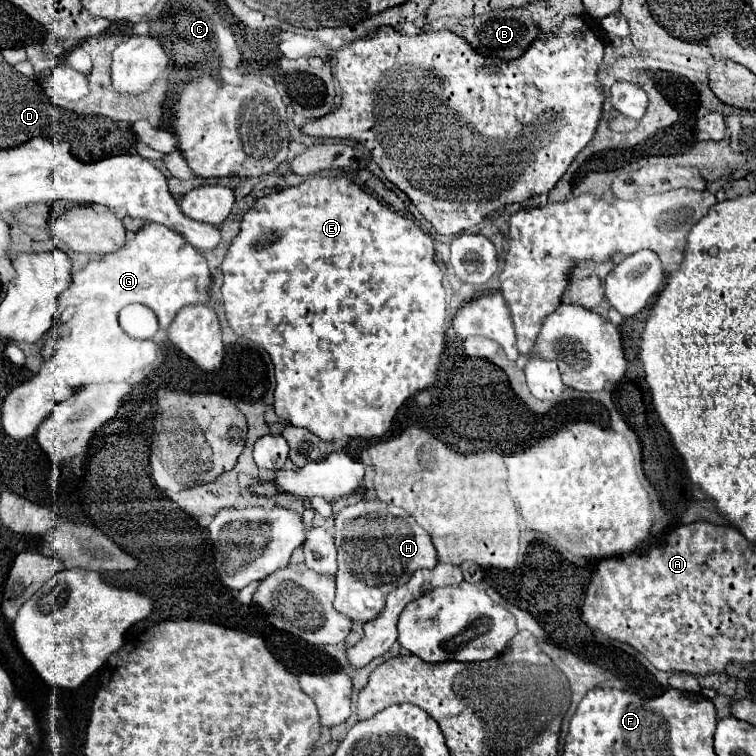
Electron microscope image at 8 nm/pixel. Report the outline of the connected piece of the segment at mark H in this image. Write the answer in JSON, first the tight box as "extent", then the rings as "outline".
{"extent":[335,501,437,623],"outline":[[[359,501],[335,513],[335,545],[339,553],[335,607],[359,623],[375,619],[383,611],[389,591],[407,583],[417,569],[437,565],[429,533],[405,511],[387,507],[383,501]]]}

